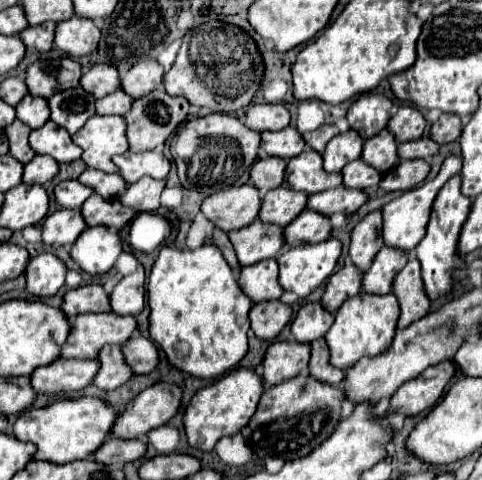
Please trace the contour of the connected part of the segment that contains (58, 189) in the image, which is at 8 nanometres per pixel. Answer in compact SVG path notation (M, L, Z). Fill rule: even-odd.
M65 180L55 186L55 202L61 208L81 208L91 194L91 188L79 184L79 180Z

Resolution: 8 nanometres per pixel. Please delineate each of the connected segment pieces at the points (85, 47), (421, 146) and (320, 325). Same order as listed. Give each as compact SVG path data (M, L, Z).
M71 16L69 20L63 20L55 28L55 46L73 58L81 58L91 54L97 48L97 42L101 38L101 30L95 22L87 18Z
M419 138L407 144L399 144L399 160L415 160L415 158L425 158L429 160L439 152L439 144L435 144L431 138Z
M309 302L297 312L295 320L291 322L291 334L297 342L311 344L313 340L323 338L325 332L331 328L331 324L333 314L327 314L321 302Z

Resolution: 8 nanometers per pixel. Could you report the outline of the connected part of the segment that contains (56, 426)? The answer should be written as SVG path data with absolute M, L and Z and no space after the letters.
M73 398L59 400L47 408L31 408L17 418L13 424L13 436L23 442L33 442L37 446L33 460L45 460L53 464L67 464L71 460L83 460L105 442L105 436L111 434L111 424L115 422L117 410L105 404L99 398Z

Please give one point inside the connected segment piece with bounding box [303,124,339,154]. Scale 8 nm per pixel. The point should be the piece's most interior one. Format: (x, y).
(318, 139)

